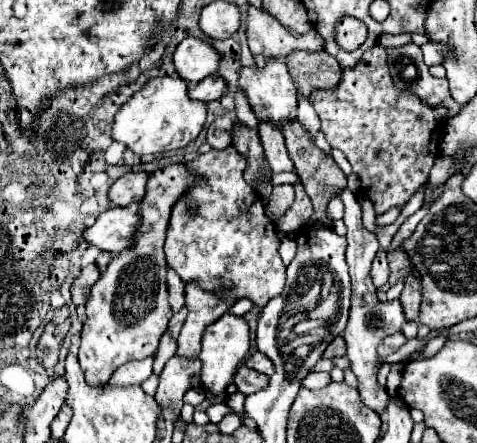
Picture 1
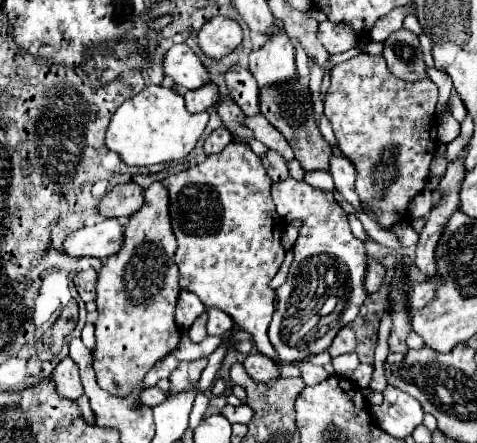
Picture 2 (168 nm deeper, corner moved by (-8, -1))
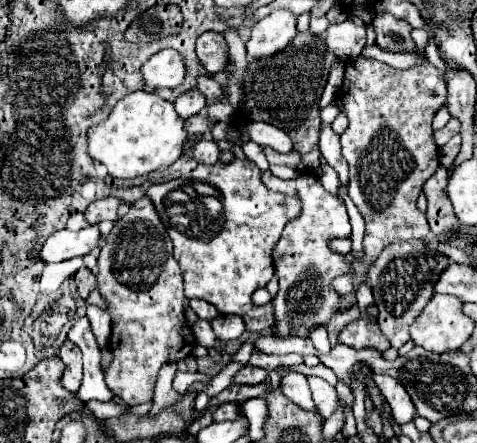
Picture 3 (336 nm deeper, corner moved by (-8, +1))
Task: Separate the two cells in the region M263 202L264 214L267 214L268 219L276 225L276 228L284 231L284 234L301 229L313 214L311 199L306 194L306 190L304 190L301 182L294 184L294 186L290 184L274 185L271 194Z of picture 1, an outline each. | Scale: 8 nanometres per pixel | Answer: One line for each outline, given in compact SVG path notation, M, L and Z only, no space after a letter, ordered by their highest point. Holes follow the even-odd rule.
M301 182L294 184L294 189L294 203L292 203L289 212L286 212L286 215L280 219L280 223L276 225L276 228L284 231L284 234L301 229L313 214L311 199L306 194L306 190L304 190Z
M290 184L274 185L271 194L266 200L263 200L264 214L267 214L268 219L277 225L277 223L280 223L280 219L286 215L286 212L289 212L294 199L294 186Z

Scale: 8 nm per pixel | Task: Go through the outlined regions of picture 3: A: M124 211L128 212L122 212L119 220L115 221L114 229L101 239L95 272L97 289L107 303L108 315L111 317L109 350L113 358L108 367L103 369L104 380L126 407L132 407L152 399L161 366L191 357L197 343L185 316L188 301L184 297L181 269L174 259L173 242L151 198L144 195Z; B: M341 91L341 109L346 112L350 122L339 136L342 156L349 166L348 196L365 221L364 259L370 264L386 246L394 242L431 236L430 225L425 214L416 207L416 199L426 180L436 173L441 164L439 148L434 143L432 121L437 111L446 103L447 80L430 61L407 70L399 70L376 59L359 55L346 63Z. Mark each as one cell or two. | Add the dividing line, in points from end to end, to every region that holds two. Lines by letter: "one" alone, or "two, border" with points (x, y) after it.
A: one
B: one

